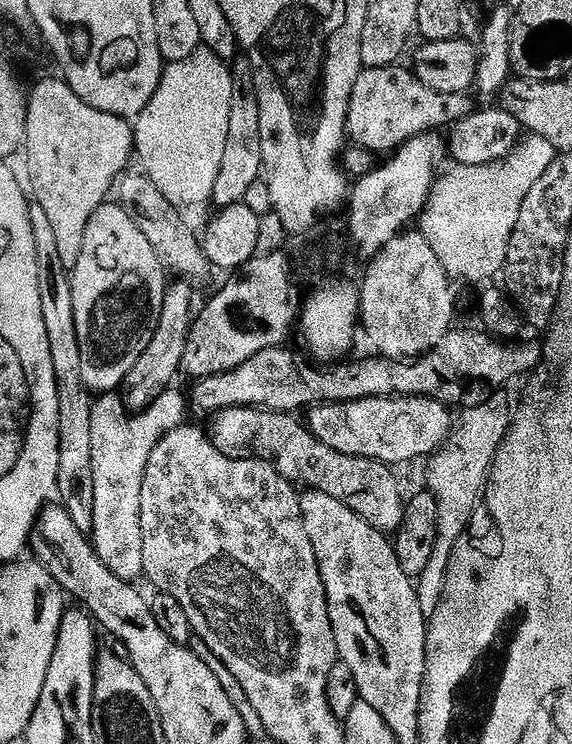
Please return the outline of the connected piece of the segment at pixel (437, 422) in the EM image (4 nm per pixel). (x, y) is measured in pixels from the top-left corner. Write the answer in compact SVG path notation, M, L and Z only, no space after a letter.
M371 396L368 400L347 400L345 404L318 405L307 413L307 431L330 450L397 466L411 460L423 461L449 441L454 416L448 412L445 405L425 396Z

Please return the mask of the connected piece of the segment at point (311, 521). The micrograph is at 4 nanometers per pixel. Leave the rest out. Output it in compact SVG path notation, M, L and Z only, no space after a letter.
M311 490L303 493L300 500L300 516L304 519L304 536L308 539L308 544L312 547L312 556L316 559L315 571L318 573L318 584L322 589L322 603L326 609L326 624L330 629L330 640L336 643L336 652L340 655L342 663L348 667L348 672L352 675L352 680L356 683L356 688L360 691L359 699L365 704L374 706L380 713L387 713L387 708L392 708L400 700L400 695L405 691L402 686L402 678L405 677L404 667L404 644L413 644L415 632L422 630L426 626L426 617L419 605L419 594L414 580L407 576L400 568L400 561L396 559L396 550L393 541L377 528L371 528L364 520L358 518L349 508L343 508L334 498L330 498L321 492Z

